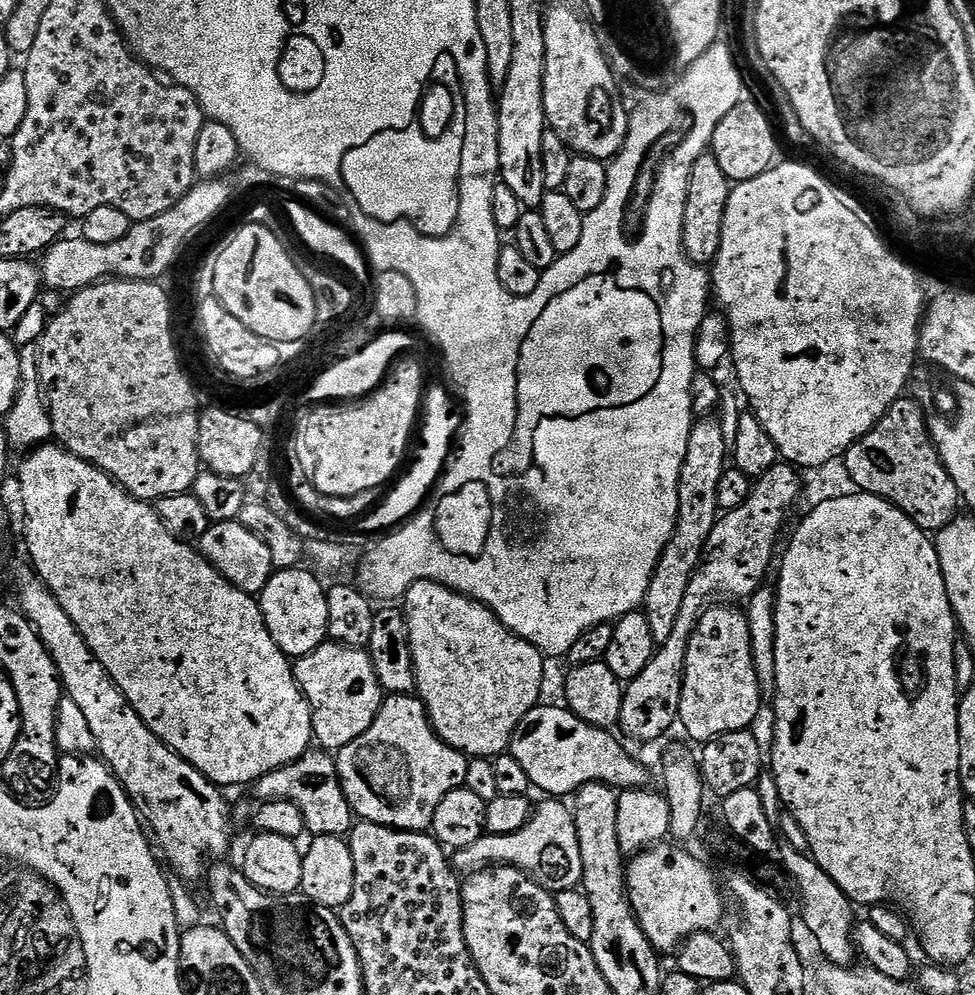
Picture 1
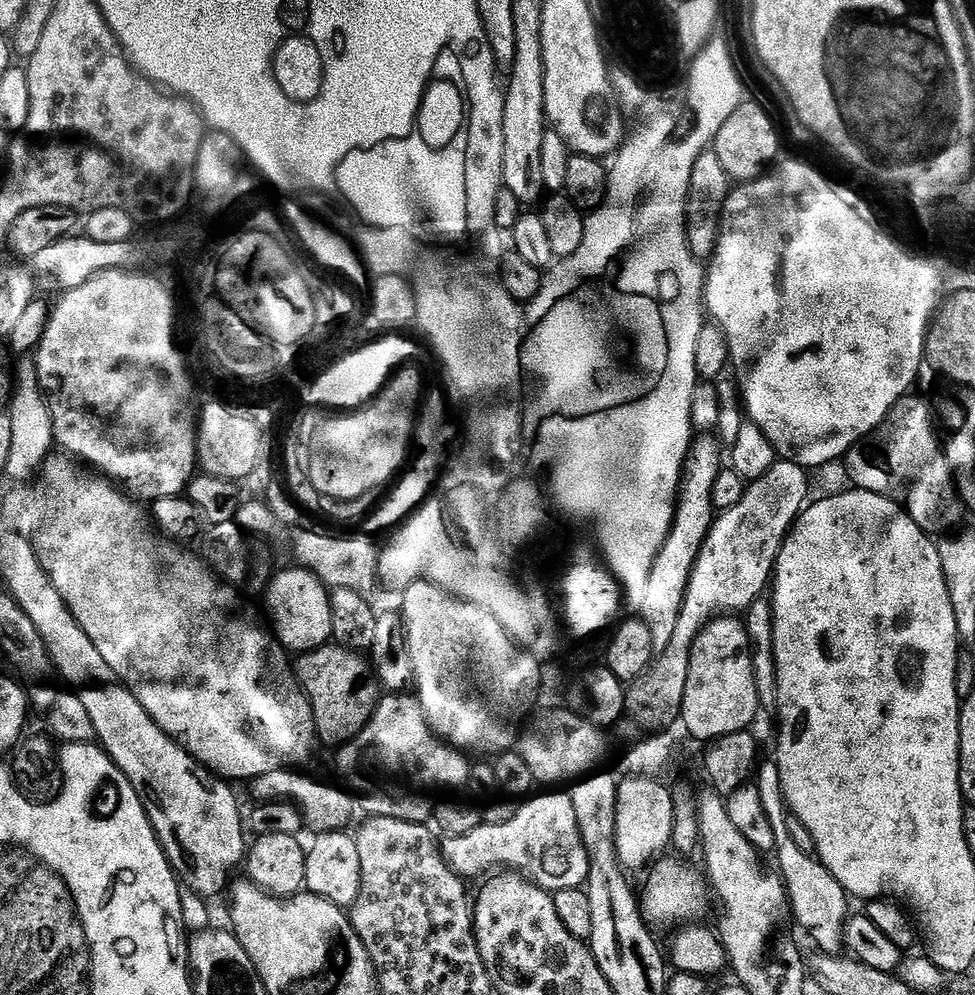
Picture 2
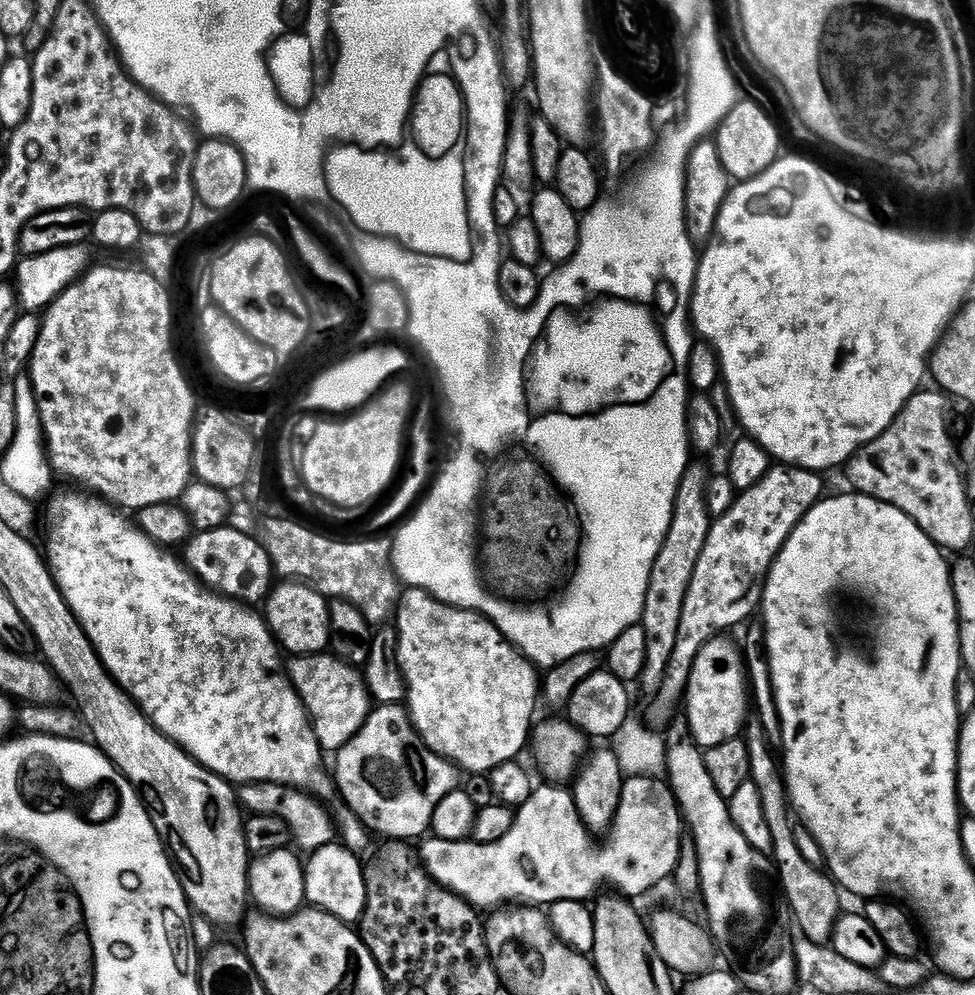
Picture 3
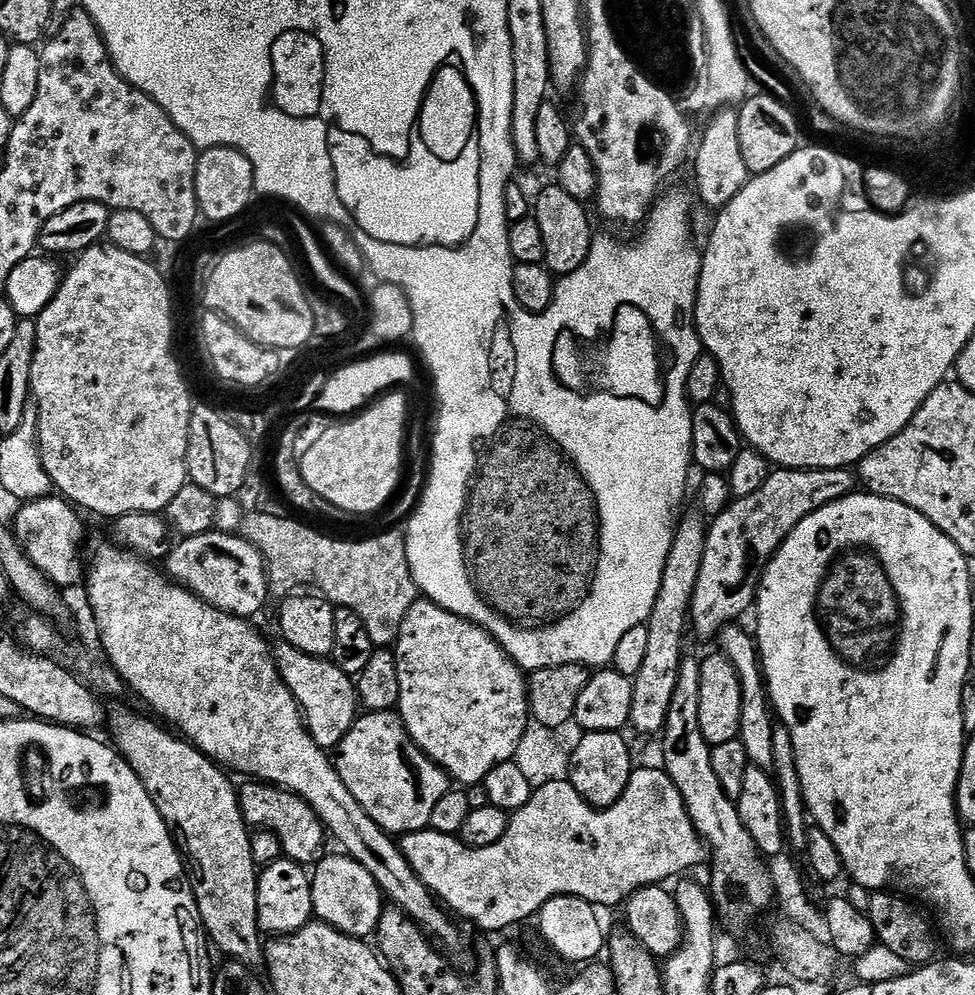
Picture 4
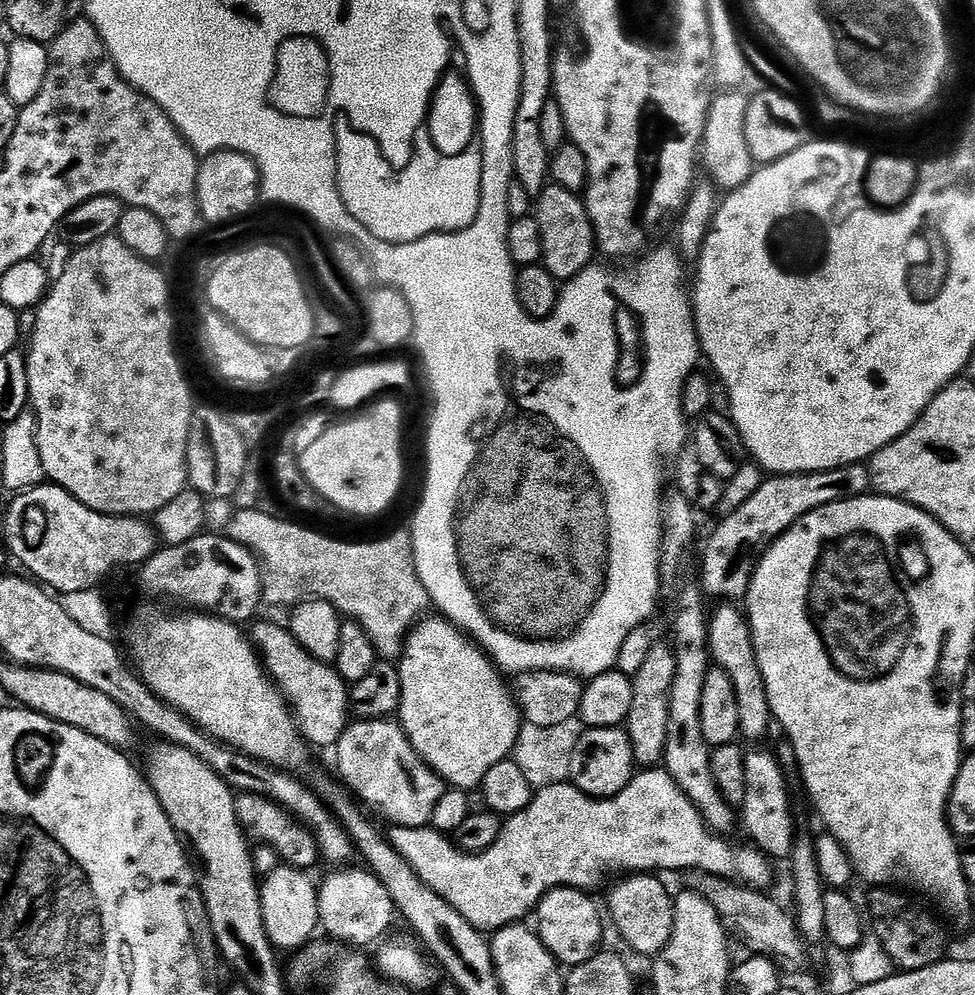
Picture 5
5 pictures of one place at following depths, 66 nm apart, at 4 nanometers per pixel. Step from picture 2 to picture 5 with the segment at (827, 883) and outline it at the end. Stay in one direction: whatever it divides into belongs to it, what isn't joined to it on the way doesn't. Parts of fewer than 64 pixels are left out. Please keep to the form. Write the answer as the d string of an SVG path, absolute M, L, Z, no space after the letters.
M722 604L708 623L708 655L711 661L729 678L735 692L735 706L738 711L739 735L748 740L760 739L772 724L768 699L765 696L764 683L757 668L756 656L753 653L751 629L747 621L732 604Z

